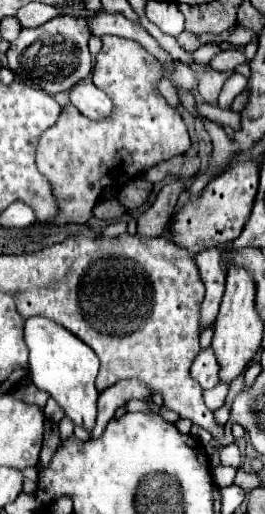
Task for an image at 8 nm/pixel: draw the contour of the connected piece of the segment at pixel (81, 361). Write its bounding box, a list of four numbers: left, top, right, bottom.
[25,316,99,432]

